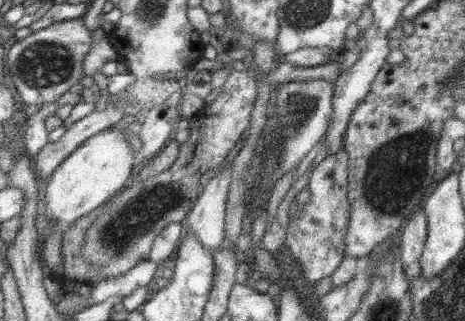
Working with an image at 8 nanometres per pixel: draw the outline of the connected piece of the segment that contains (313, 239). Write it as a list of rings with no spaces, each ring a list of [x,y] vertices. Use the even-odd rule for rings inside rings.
[[[342,149],[327,155],[317,163],[309,175],[308,202],[296,212],[294,218],[289,218],[282,246],[286,247],[294,261],[300,265],[302,275],[309,283],[314,284],[321,278],[329,277],[344,258],[344,234],[350,212],[346,178],[348,178],[348,153]]]

